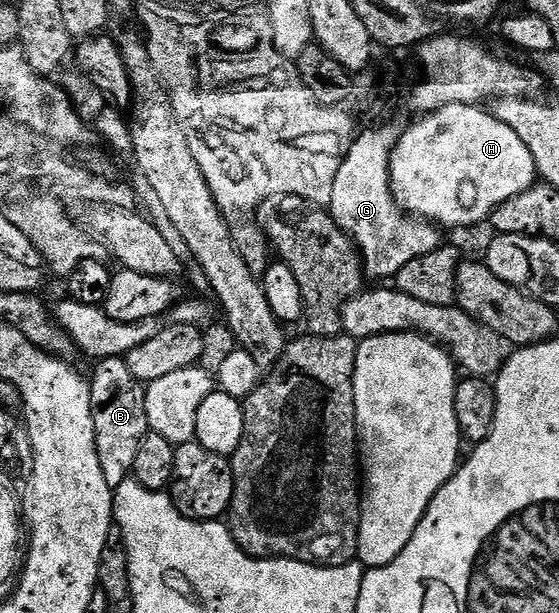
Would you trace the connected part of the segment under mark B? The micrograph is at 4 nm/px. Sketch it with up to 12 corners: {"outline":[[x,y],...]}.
{"outline":[[125,357],[89,378],[96,455],[111,487],[131,480],[150,432],[146,386]]}

